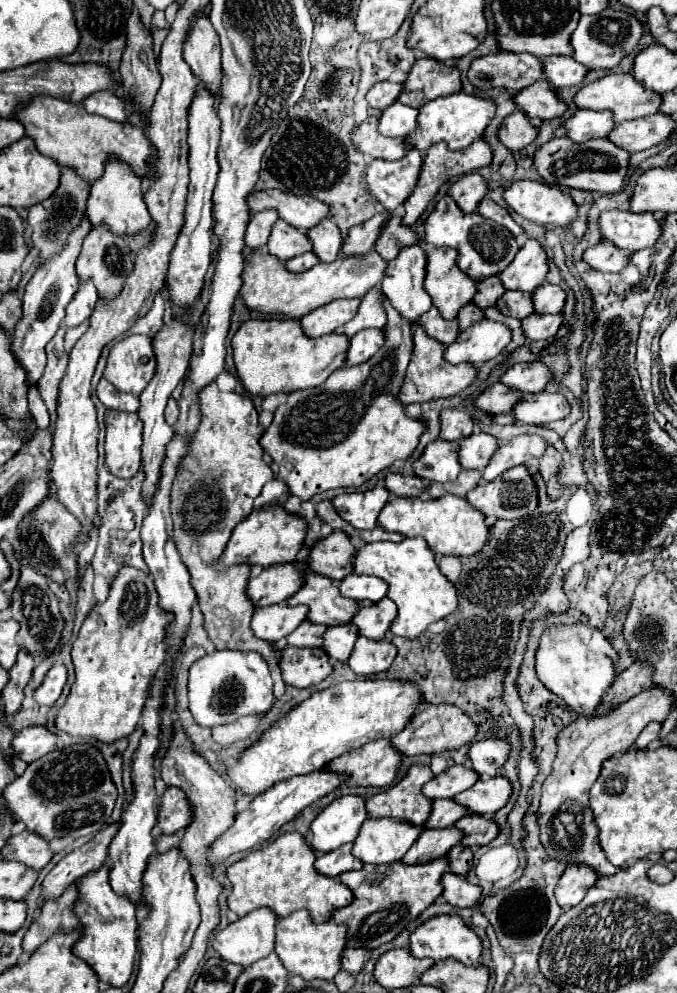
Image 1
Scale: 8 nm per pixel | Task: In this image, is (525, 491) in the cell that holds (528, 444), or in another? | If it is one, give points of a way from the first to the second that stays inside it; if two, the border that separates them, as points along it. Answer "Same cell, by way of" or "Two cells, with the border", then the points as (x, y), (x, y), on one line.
Two cells, with the border (484, 482), (495, 480), (496, 478), (500, 477), (500, 474), (504, 474), (504, 472), (507, 472), (508, 470), (515, 468), (516, 466), (528, 466)

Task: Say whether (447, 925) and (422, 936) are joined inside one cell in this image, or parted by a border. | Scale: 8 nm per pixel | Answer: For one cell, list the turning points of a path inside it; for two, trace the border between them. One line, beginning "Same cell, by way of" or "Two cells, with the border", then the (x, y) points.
Same cell, by way of (423, 936)

